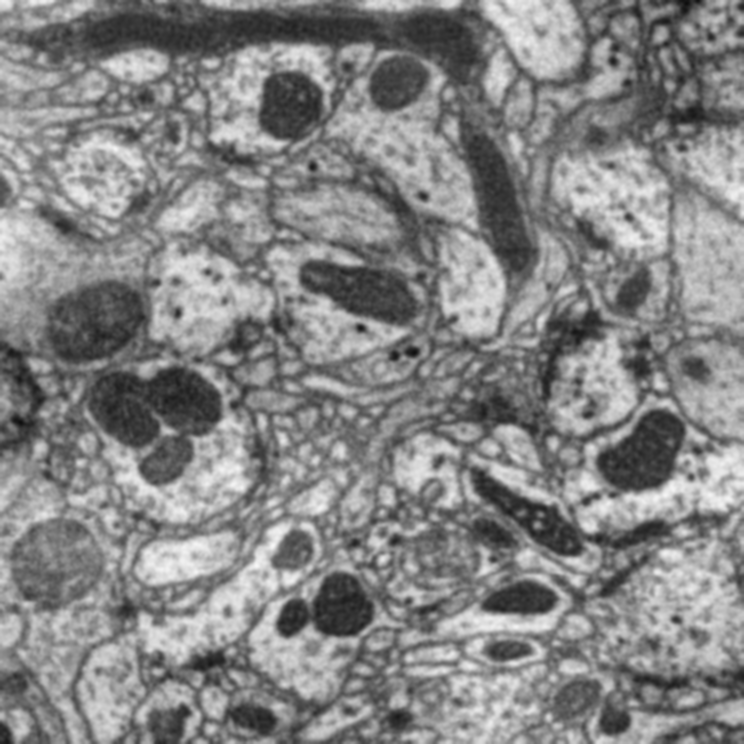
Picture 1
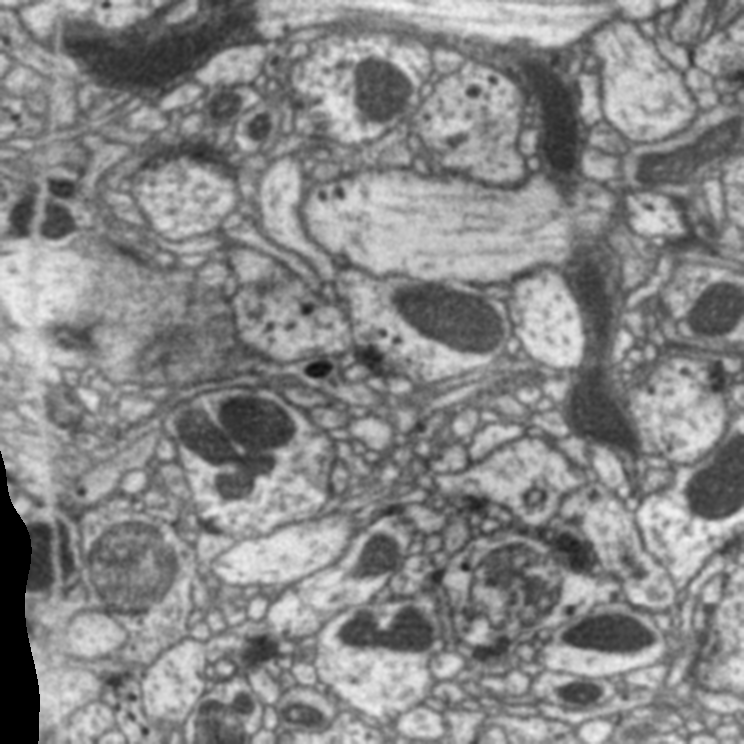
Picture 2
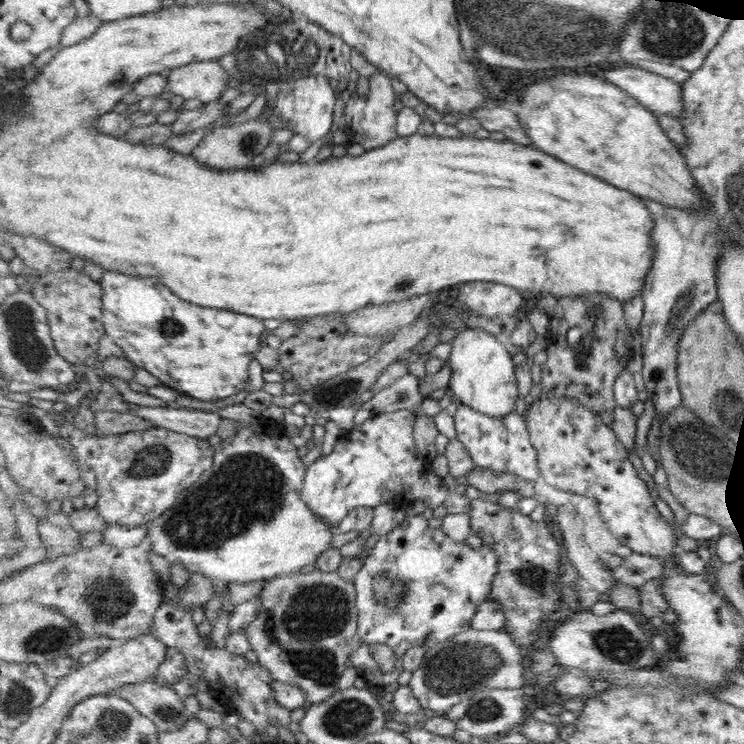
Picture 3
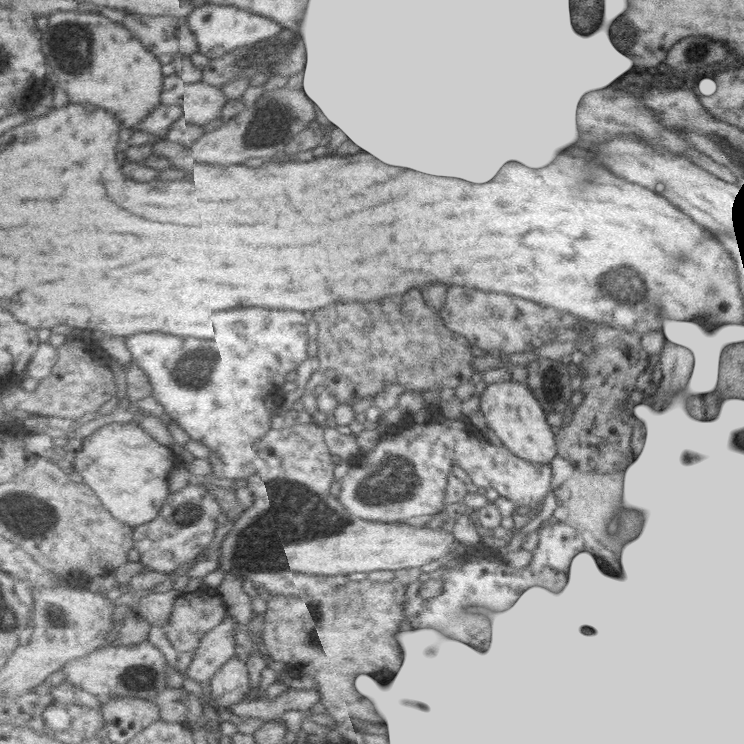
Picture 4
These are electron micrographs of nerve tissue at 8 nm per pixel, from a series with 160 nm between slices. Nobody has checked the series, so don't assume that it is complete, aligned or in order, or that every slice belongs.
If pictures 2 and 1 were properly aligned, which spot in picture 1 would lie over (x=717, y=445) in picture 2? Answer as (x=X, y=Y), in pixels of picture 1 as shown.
(x=640, y=432)

